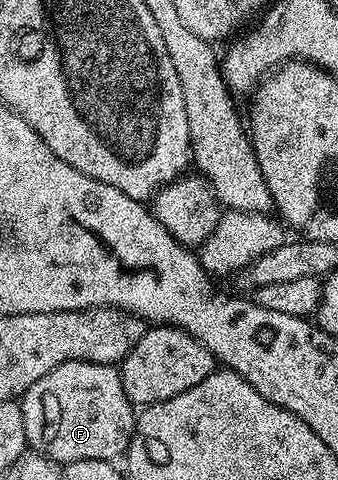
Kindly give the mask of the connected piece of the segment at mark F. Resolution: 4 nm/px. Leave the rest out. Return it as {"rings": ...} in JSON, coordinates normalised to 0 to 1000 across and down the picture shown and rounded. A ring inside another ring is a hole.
{"rings":[[[257,752],[178,756],[178,765],[83,806],[59,842],[86,933],[175,965],[358,954],[396,902],[402,852],[379,823],[367,823],[358,775],[331,760]]]}

